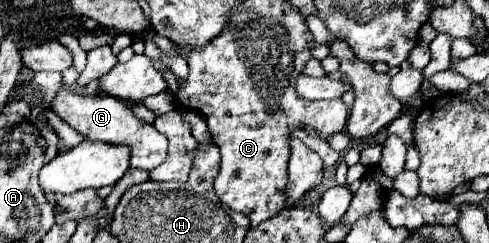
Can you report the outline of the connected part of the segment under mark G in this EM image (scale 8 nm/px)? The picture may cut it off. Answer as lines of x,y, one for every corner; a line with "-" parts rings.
66,86
58,92
58,96
52,102
52,110
68,122
74,130
78,130
84,138
90,140
102,140
102,142
116,142
116,144
128,144
130,146
130,166
150,172
158,164
164,162
168,152
168,138
160,134
152,124
140,120
134,116
132,108
118,98
112,96
98,96
98,94
72,94

